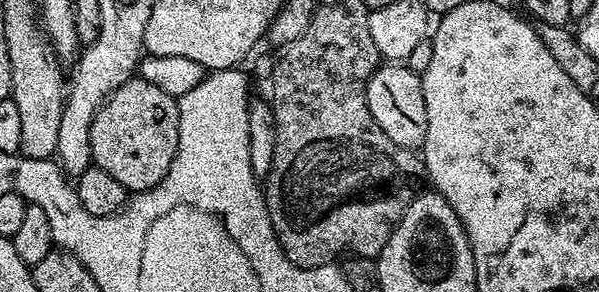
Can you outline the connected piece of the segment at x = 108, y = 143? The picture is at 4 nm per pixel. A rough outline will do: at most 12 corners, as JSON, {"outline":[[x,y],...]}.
{"outline":[[133,77],[92,120],[93,164],[129,192],[173,162],[179,100]]}

